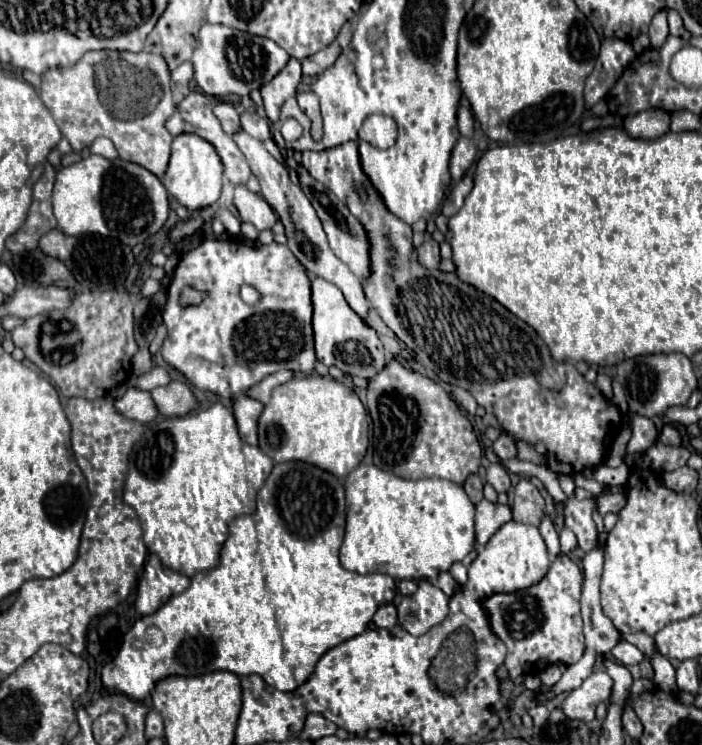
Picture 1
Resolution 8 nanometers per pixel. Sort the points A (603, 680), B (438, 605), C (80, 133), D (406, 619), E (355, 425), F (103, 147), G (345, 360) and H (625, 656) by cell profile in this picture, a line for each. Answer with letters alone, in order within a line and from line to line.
A
B D
C
E
F
G
H

